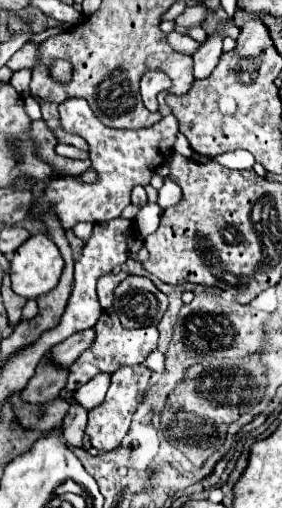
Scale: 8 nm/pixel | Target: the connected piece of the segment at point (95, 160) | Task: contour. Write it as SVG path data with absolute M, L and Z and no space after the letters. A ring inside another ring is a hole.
M64 99L58 107L60 125L68 133L76 133L90 145L90 169L96 171L98 179L94 183L80 181L80 177L60 177L48 183L44 191L44 207L54 211L64 229L72 229L78 221L100 223L118 217L124 207L130 205L130 191L134 185L148 185L150 175L168 161L174 151L178 137L178 121L174 115L162 117L162 121L142 127L136 131L130 129L108 129L90 109L84 99Z

